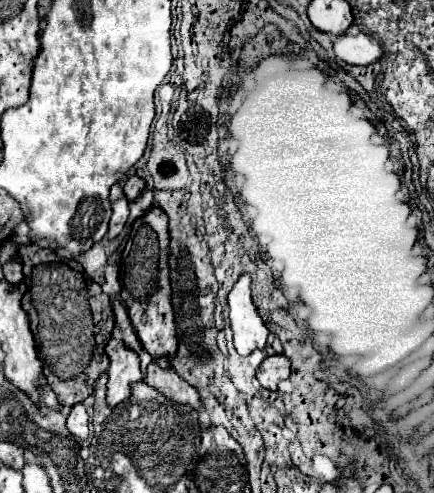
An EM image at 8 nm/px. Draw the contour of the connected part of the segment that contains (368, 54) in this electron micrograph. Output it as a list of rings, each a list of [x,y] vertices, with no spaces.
[[[364,32],[356,36],[350,36],[350,34],[334,36],[332,48],[338,60],[344,60],[346,64],[358,64],[358,66],[368,66],[380,60],[384,54],[378,38]]]

